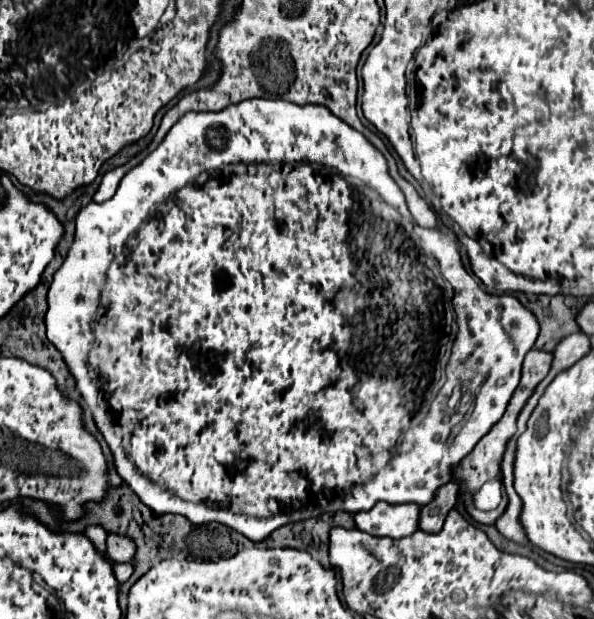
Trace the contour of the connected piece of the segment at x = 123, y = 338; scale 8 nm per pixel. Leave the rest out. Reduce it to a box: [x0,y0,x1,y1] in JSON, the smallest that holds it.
[45,98,539,542]

